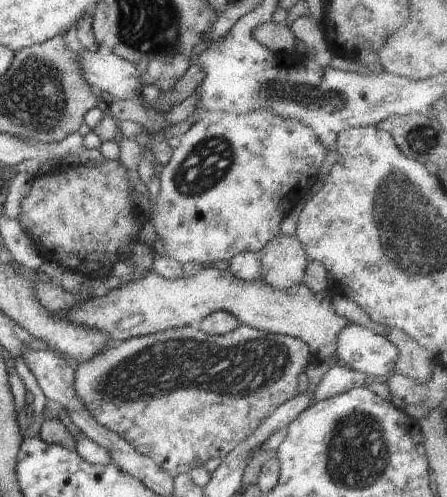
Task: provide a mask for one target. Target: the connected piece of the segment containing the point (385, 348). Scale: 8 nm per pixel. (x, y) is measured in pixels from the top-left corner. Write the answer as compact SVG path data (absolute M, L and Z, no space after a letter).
M348 323L337 336L334 359L367 376L382 376L392 372L398 355L398 349L384 335Z

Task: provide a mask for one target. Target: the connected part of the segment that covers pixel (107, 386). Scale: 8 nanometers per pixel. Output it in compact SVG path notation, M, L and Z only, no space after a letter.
M240 325L228 334L214 336L202 332L196 326L185 326L181 329L165 330L154 335L128 339L116 346L100 351L95 357L76 366L73 385L76 396L79 396L84 408L88 410L98 424L115 432L138 454L151 458L158 468L167 471L174 479L178 475L188 474L192 469L204 466L210 459L223 460L227 454L238 448L260 426L260 423L276 410L277 406L284 404L296 394L298 375L305 370L310 362L314 361L308 344L290 335L281 335L280 333L253 329L248 325Z

